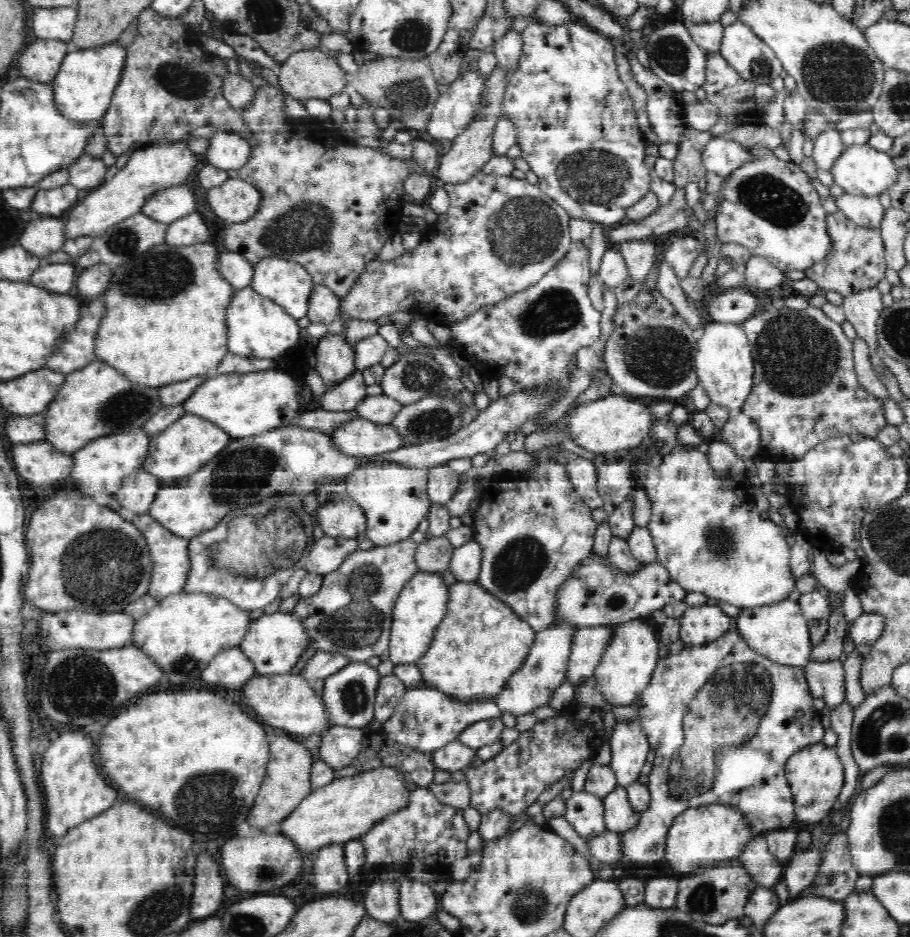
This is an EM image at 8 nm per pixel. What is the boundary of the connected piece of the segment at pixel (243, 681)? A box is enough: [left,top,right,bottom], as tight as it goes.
[200,647,256,689]

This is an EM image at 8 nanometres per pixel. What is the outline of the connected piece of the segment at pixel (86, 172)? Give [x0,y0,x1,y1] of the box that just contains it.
[69,155,106,192]

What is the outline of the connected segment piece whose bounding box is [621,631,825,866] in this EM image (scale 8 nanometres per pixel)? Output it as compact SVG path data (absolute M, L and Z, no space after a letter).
M728 631L722 634L721 637L712 640L712 642L707 642L704 645L685 646L679 654L672 653L666 658L659 659L657 663L656 673L653 674L653 680L650 681L648 688L641 696L641 701L632 706L638 708L641 728L647 737L649 746L656 751L656 757L653 761L655 765L649 774L650 781L647 784L647 788L651 794L649 807L641 814L636 828L621 833L624 844L626 844L626 862L629 861L627 866L630 866L631 863L640 864L640 862L656 862L656 860L666 859L668 833L678 816L685 810L690 810L707 803L720 802L722 804L740 807L748 815L750 821L752 821L754 830L758 830L758 832L763 834L786 828L797 828L798 823L795 817L796 805L794 804L794 795L785 778L786 764L789 758L793 757L795 753L800 752L800 750L822 743L823 737L825 736L821 722L823 714L818 712L813 706L814 697L809 689L805 670L790 666L775 665L772 661L766 660L766 657L762 657L760 653L757 653L748 646L748 643L738 631Z

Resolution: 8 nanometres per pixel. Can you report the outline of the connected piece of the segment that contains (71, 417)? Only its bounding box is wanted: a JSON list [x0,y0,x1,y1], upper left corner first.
[44,360,163,454]

